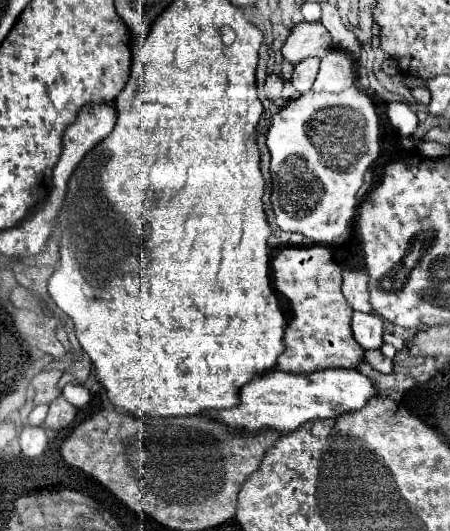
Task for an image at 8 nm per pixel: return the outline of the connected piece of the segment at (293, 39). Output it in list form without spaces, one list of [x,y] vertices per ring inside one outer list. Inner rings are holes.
[[[302,21],[292,27],[282,45],[282,57],[290,63],[300,63],[308,57],[324,57],[332,47],[332,37],[322,23]]]

